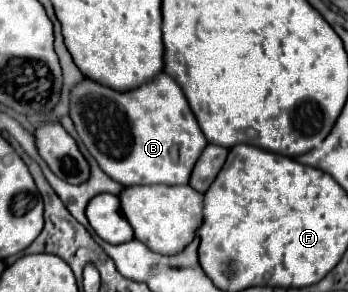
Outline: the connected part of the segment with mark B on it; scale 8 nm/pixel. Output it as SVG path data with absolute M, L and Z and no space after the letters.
M166 73L128 93L118 93L92 79L84 79L72 89L70 117L102 171L124 187L188 185L192 165L196 165L196 157L208 145L180 85Z

